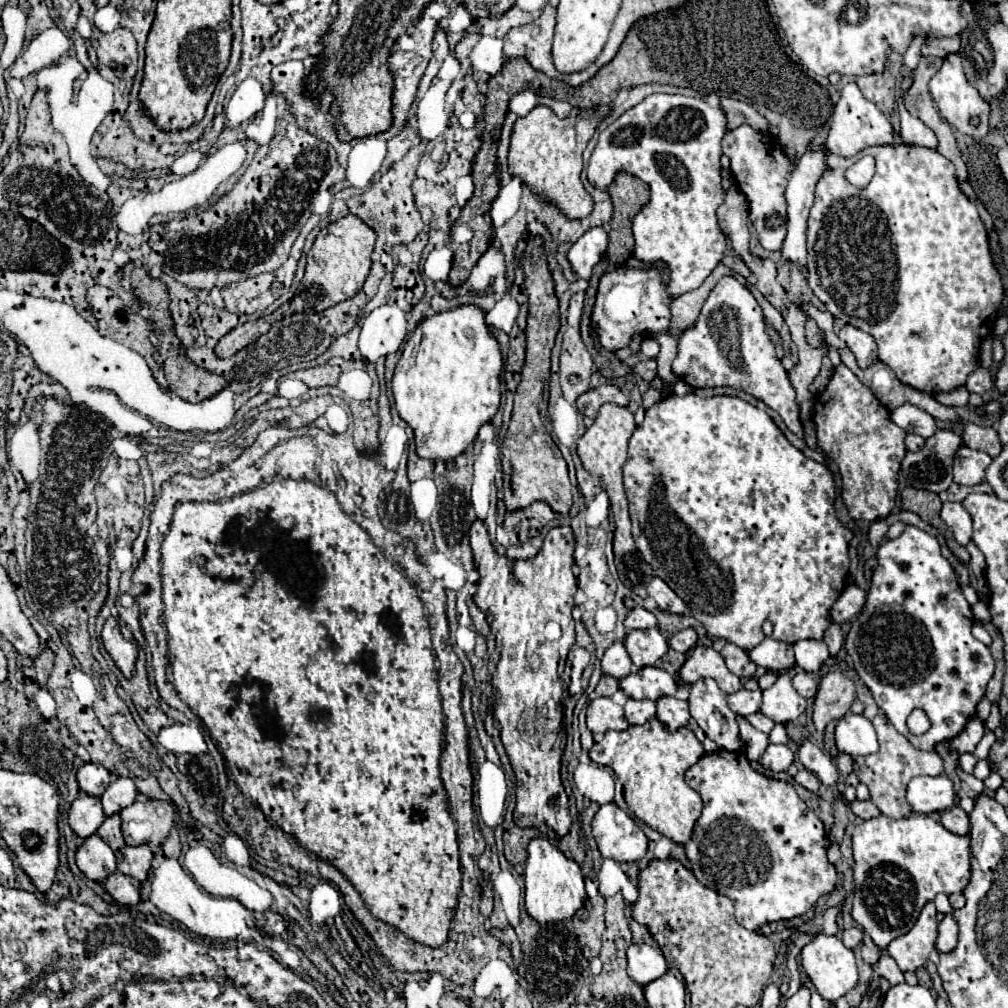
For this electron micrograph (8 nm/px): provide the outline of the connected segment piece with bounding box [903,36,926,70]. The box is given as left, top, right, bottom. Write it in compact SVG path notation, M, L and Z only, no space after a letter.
M917 36L909 45L907 52L903 55L904 65L912 70L915 69L921 58L921 47L926 36Z

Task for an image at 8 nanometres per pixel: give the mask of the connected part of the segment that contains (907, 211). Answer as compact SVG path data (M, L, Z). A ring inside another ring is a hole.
M909 144L871 146L871 148L861 150L859 154L851 156L851 158L843 158L843 156L837 156L837 154L827 154L825 164L827 164L827 170L817 180L815 202L813 202L813 208L811 208L809 222L807 222L807 240L809 240L809 256L807 256L809 278L807 280L809 280L809 286L811 286L813 294L827 306L827 310L833 314L833 318L843 320L845 324L857 326L863 332L869 332L871 336L875 336L877 346L879 346L879 360L885 362L903 384L913 386L921 392L929 392L929 394L951 392L953 388L963 386L965 380L967 380L967 374L973 370L979 342L995 326L997 310L999 310L1001 300L1003 300L1003 284L1001 284L997 268L993 268L993 258L989 256L989 242L987 242L987 232L983 228L983 222L977 214L977 208L959 190L959 184L957 184L957 178L955 178L955 172L953 172L953 164L945 156L941 156L937 150L921 148L921 146L909 146ZM867 154L871 154L877 162L875 176L865 188L855 188L853 184L847 182L845 170ZM875 256L881 256L881 260L879 260L881 270L871 274L869 270L877 262Z

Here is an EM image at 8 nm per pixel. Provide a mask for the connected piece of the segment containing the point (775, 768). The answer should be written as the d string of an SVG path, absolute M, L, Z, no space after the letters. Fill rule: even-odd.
M769 744L759 758L759 764L771 772L783 772L793 764L793 752L781 744Z

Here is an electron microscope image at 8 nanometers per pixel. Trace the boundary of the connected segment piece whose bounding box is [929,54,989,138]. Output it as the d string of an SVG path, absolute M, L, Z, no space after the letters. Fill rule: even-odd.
M949 54L943 60L941 70L933 76L933 86L929 86L933 100L939 106L939 112L943 114L943 118L955 126L959 132L973 136L973 138L981 138L987 134L989 128L989 104L985 104L985 100L981 100L979 92L975 88L971 88L965 80L963 68L961 68L961 58L957 54ZM971 118L979 118L979 126L971 126Z

